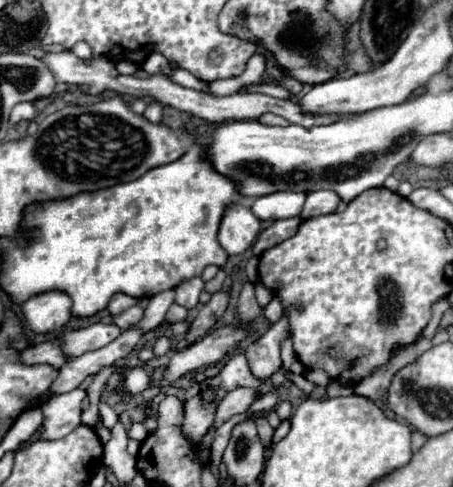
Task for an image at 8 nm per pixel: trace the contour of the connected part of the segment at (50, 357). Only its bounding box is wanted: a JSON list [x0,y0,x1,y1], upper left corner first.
[21,341,65,369]

